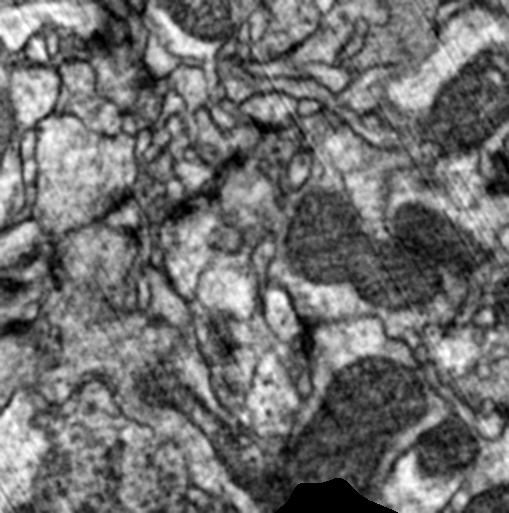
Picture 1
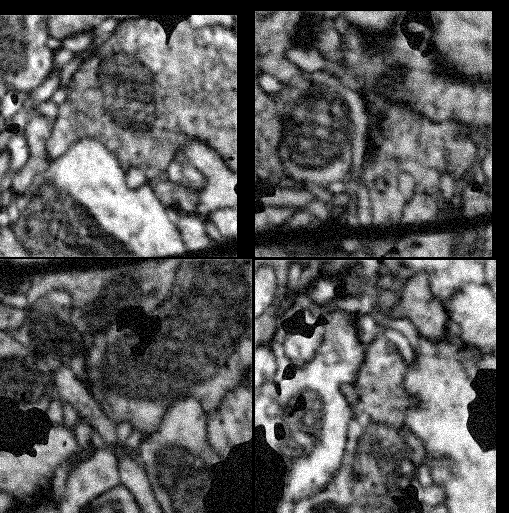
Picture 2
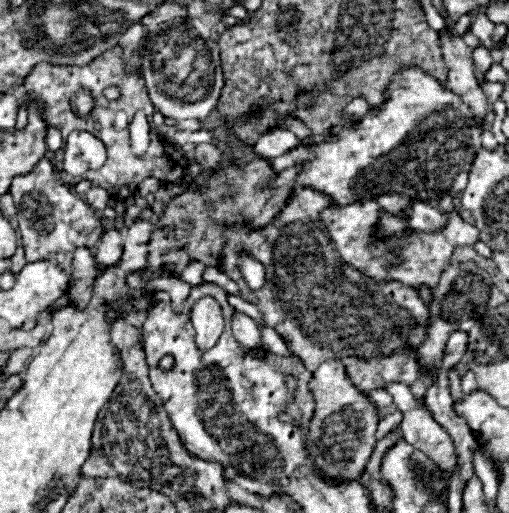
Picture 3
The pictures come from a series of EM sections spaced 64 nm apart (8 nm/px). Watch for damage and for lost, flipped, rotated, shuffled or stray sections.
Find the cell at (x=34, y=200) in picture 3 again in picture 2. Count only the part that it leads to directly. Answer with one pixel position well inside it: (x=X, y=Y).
(x=446, y=252)

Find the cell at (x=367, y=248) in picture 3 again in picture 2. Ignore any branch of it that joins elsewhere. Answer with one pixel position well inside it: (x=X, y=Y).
(x=127, y=284)

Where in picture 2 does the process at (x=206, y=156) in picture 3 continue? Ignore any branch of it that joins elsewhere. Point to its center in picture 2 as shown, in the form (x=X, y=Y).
(x=299, y=220)

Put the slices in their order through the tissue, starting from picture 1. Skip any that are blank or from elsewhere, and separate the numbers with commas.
1, 2, 3

